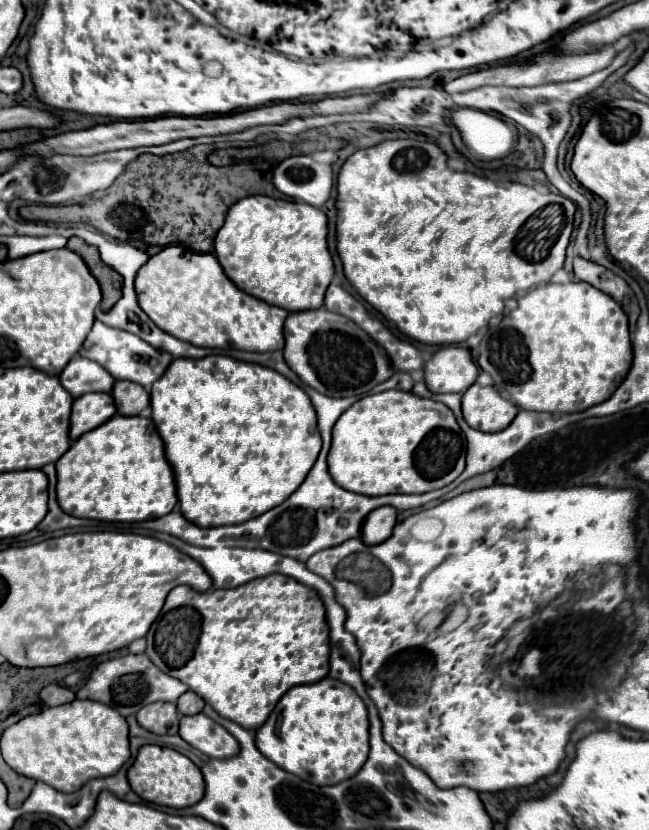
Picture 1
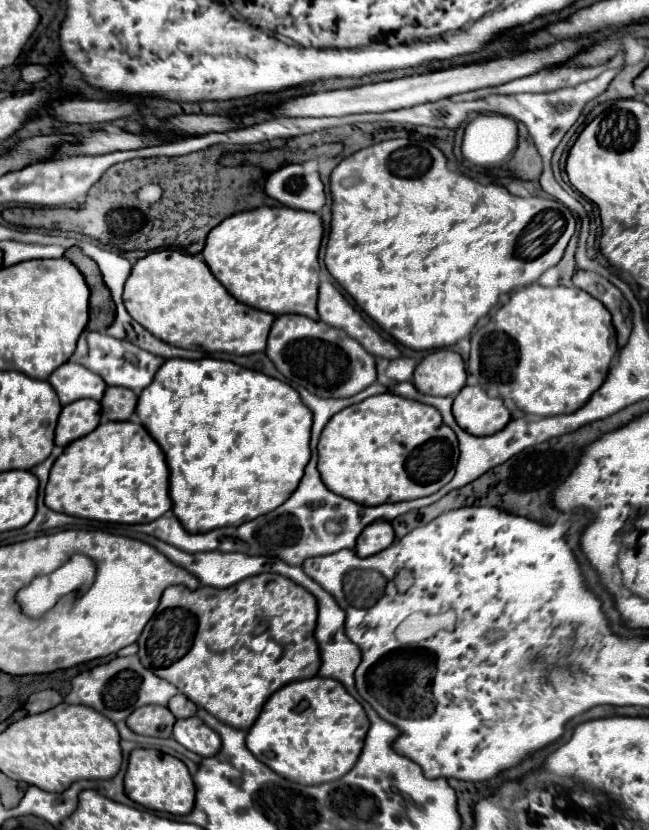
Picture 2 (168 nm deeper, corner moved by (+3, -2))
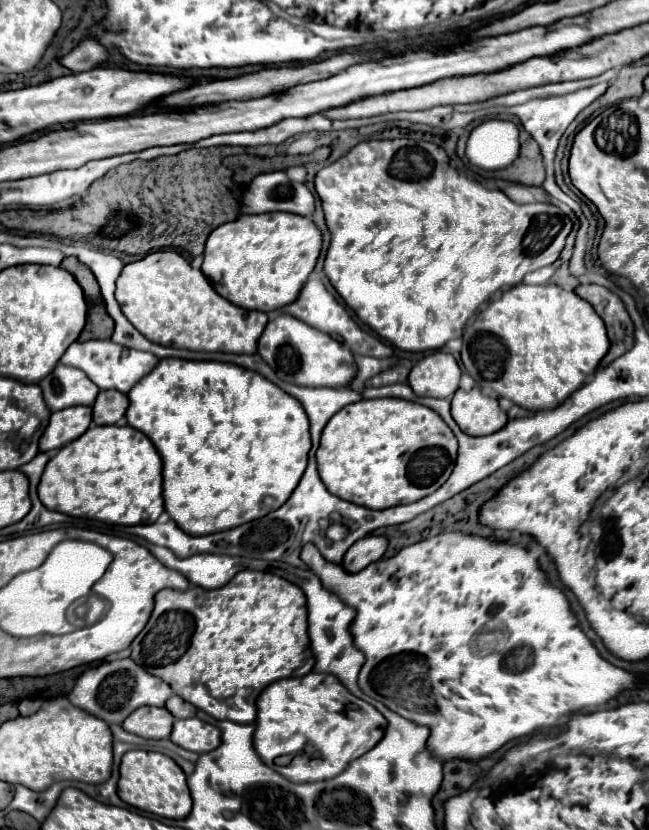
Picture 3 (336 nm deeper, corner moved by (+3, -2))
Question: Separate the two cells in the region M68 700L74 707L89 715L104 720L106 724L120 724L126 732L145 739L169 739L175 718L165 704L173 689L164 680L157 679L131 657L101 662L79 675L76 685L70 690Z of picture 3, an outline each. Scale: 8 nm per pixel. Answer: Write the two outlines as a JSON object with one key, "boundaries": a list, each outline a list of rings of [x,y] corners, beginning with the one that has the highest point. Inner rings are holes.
{"boundaries":[[[[131,657],[113,662],[104,661],[98,666],[88,668],[79,675],[76,685],[70,691],[67,697],[74,707],[89,712],[89,715],[96,716],[109,725],[122,725],[125,718],[140,707],[164,707],[167,699],[174,695],[169,684],[146,672]]],[[[140,707],[122,722],[126,732],[145,739],[169,739],[175,718],[165,707]]]]}

